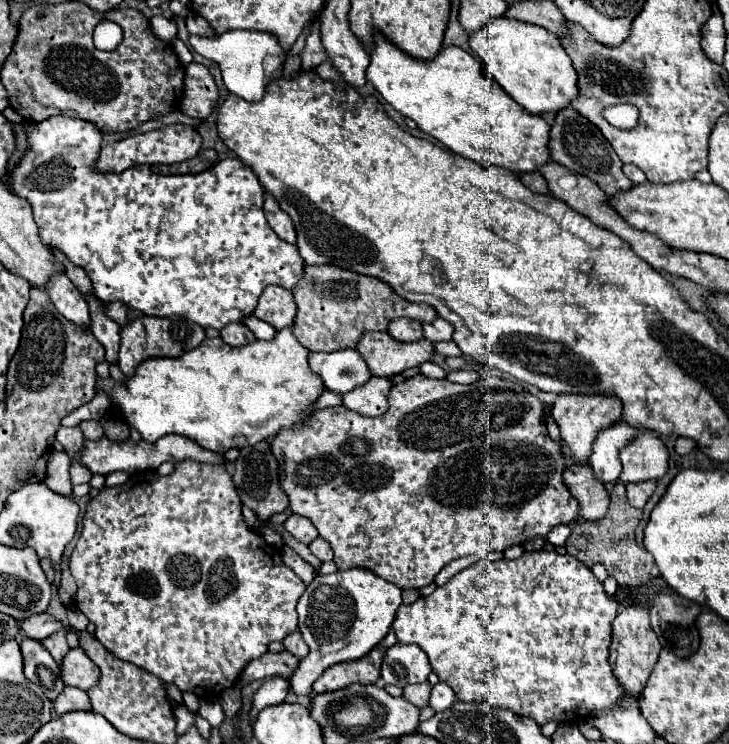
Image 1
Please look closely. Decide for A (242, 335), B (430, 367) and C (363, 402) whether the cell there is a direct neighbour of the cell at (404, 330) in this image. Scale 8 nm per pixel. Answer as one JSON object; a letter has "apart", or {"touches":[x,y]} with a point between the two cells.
{"A":"apart","B":"apart","C":"apart"}

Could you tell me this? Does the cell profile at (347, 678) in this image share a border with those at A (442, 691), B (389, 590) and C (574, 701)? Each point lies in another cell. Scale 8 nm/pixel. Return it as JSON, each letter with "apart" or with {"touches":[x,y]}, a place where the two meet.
{"A":"apart","B":{"touches":[347,661]},"C":{"touches":[394,633]}}

